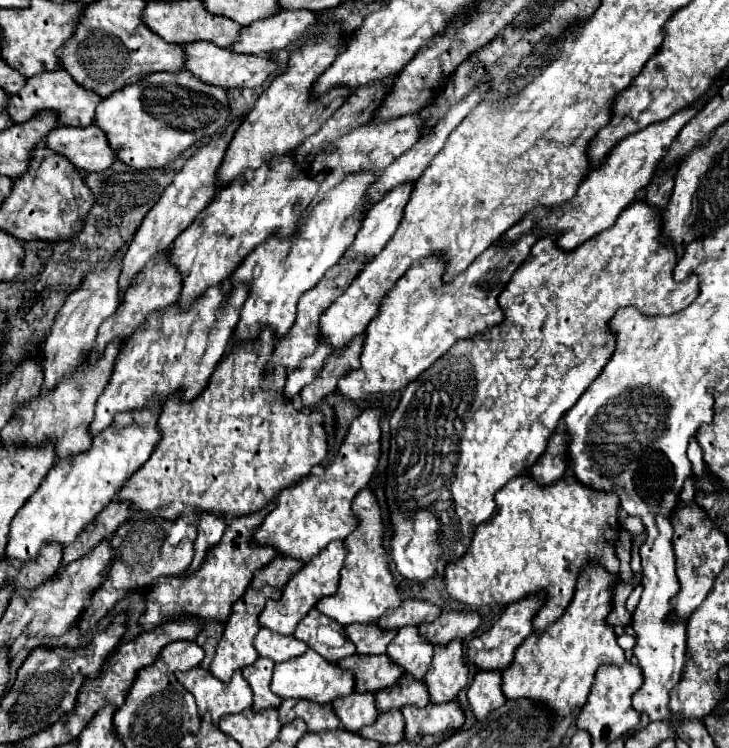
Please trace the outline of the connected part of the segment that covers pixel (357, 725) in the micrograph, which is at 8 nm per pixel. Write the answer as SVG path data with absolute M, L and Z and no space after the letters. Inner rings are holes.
M352 692L348 696L336 698L332 702L332 706L334 706L338 718L342 720L342 726L350 732L358 732L362 726L374 724L374 720L378 718L374 694ZM350 700L364 700L364 702L350 702Z

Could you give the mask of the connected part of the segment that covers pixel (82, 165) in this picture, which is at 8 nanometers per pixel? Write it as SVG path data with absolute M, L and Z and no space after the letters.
M94 124L78 128L56 126L44 136L44 144L86 174L106 170L116 160L106 136Z

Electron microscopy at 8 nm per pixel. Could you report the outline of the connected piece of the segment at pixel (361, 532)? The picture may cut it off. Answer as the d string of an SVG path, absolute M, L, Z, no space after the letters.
M370 486L362 488L354 502L352 502L354 514L360 518L358 528L344 540L348 548L348 556L344 562L344 568L340 572L340 584L336 594L322 598L316 608L330 616L332 620L340 622L342 626L354 624L354 622L370 622L378 620L388 608L396 608L402 602L402 596L398 592L398 586L394 582L394 576L390 572L388 560L386 560L386 550L384 550L384 524L382 524L382 514L380 514L380 504Z

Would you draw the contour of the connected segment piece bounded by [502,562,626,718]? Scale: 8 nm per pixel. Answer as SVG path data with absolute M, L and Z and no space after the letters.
M590 562L584 566L584 570L578 576L574 600L570 606L564 610L562 618L558 618L552 626L548 626L542 632L532 632L516 650L512 664L502 670L502 690L508 700L518 700L518 698L530 698L542 704L548 704L548 708L556 714L556 718L564 718L570 714L574 708L582 706L590 694L592 680L596 670L602 664L618 664L624 662L624 650L616 642L614 626L606 622L610 610L612 610L612 586L620 580L620 576L610 574L604 566L598 562Z

